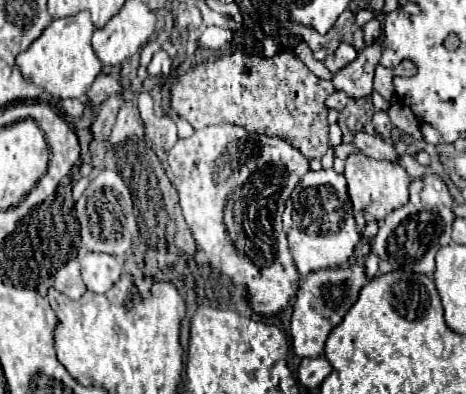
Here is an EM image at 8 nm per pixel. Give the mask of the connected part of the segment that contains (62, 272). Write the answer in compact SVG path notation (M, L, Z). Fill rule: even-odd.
M73 259L69 261L65 267L61 267L57 273L55 273L55 281L53 281L53 287L67 295L69 299L79 299L83 293L85 293L85 283L81 279L81 273L79 273L79 261Z

